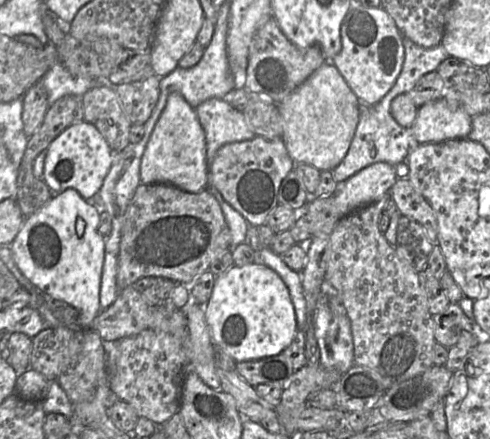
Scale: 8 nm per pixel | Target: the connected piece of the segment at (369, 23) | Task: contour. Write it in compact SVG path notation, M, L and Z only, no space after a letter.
M350 5L341 29L341 51L330 61L365 105L378 103L393 87L404 62L403 36L382 7Z

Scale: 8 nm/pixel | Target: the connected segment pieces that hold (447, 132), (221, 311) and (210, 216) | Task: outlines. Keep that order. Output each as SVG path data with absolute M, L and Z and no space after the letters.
M443 100L430 101L418 107L416 120L410 128L411 138L413 140L413 144L439 143L451 139L467 138L471 131L471 125L472 117L464 112L459 106L449 105Z
M251 263L244 266L233 265L226 272L215 275L216 280L212 295L205 305L206 322L208 324L213 342L219 344L237 362L256 360L264 357L281 354L293 341L298 332L295 308L291 299L289 289L280 275L272 268L263 263Z
M141 183L124 215L117 275L118 293L147 276L163 277L189 286L229 249L232 249L229 227L220 204L208 189L190 193L170 184Z

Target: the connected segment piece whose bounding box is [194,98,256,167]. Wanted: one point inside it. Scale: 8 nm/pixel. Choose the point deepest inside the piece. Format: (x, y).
(222, 124)

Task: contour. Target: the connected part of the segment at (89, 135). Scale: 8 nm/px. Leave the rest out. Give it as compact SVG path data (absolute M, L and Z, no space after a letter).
M83 120L66 128L46 150L43 181L54 194L75 189L84 199L98 194L113 162L114 151L99 130Z

